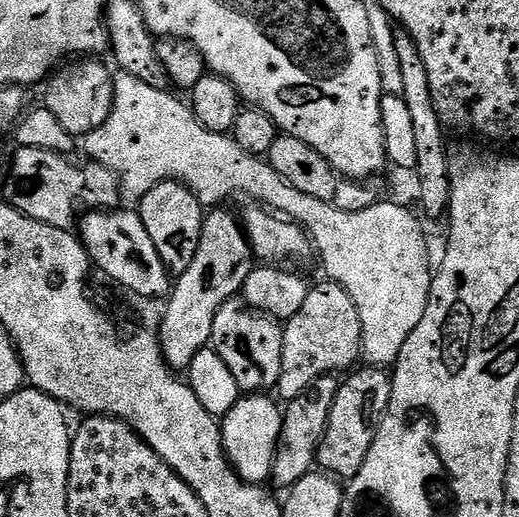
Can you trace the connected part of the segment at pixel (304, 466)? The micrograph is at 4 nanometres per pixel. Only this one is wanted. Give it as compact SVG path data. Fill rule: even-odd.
M337 375L319 377L305 390L298 399L290 399L283 407L283 425L281 436L277 442L277 452L273 462L271 483L274 488L288 489L298 483L303 476L314 470L317 461L317 450L325 436L329 424L329 414L335 401L335 393L339 386Z

